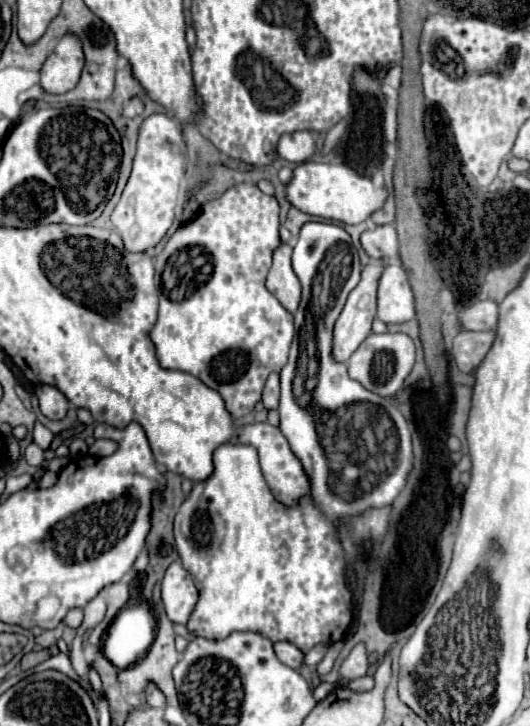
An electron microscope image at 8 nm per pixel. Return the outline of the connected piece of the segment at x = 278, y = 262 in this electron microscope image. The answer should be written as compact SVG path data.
M281 243L273 253L273 265L267 275L267 289L289 313L297 311L301 301L301 285L291 269L291 245L287 243Z

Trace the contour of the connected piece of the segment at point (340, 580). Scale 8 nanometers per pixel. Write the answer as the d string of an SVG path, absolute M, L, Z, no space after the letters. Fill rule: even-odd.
M221 445L213 453L213 463L215 463L213 475L207 481L193 485L191 495L185 499L185 503L181 505L177 519L175 519L175 545L177 545L179 557L183 561L183 567L193 575L197 589L199 589L199 603L187 623L187 629L193 635L199 635L205 639L225 639L233 631L257 631L257 633L269 637L273 643L289 641L295 647L299 647L303 653L307 653L317 643L331 645L331 643L341 641L349 623L351 623L353 613L351 613L351 591L345 585L343 547L341 547L339 539L335 539L333 523L315 507L315 503L309 497L303 499L301 505L297 505L297 507L283 507L279 501L275 501L275 497L271 495L271 491L261 475L255 447L251 447L251 445Z

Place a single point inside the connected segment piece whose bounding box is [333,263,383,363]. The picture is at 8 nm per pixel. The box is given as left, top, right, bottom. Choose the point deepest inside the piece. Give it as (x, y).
(354, 324)

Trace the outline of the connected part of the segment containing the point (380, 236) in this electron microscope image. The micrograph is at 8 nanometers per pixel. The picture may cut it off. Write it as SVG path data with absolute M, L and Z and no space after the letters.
M381 225L365 231L361 235L361 245L365 253L375 261L397 261L397 231L393 225Z

